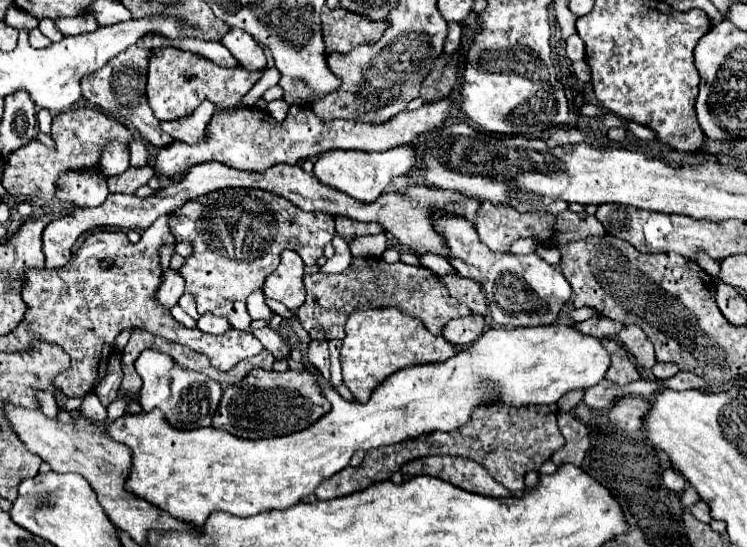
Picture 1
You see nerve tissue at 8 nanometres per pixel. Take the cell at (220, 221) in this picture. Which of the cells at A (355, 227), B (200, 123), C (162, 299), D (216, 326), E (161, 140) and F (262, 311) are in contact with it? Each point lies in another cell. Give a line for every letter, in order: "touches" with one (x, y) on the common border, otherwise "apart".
A: touches (335, 225)
B: apart
C: touches (184, 280)
D: touches (217, 316)
E: apart
F: touches (246, 304)

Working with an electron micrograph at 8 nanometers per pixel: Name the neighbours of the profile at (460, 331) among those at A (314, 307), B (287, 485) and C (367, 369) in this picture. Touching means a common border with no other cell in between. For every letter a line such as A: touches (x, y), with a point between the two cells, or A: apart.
A: touches (454, 318)
B: touches (473, 341)
C: touches (449, 341)

